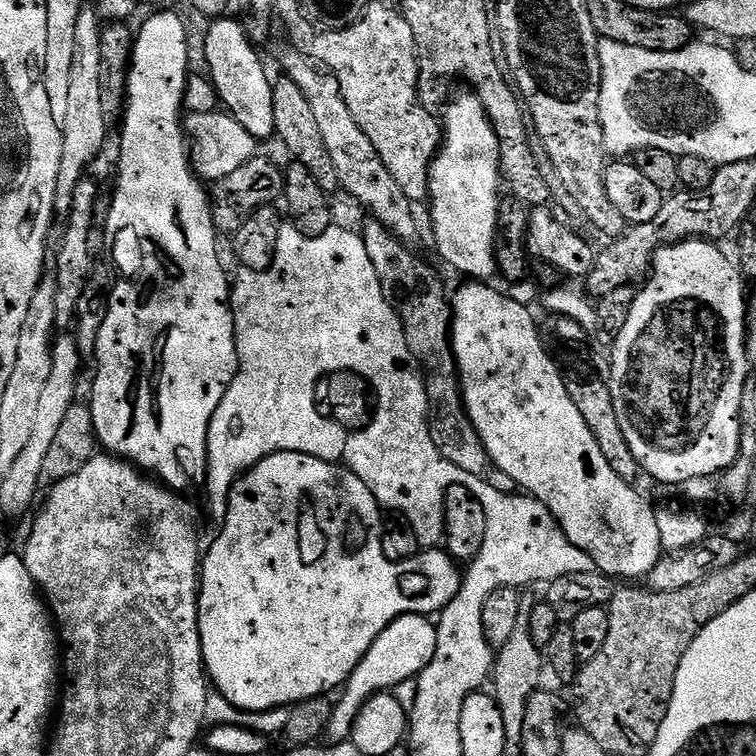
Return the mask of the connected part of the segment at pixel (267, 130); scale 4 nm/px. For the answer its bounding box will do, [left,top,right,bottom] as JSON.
[204,18,276,142]

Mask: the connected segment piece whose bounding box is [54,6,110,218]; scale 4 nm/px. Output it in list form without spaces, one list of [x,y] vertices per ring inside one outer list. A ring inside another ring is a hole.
[[[86,6],[78,14],[78,26],[74,28],[74,58],[70,62],[70,90],[66,109],[66,118],[62,125],[62,163],[58,166],[58,190],[54,198],[55,215],[66,218],[70,214],[70,206],[74,202],[74,190],[78,182],[85,179],[88,167],[96,160],[96,155],[104,148],[104,139],[108,136],[110,122],[102,114],[102,82],[98,82],[98,73],[102,71],[102,46],[100,30],[102,21],[95,7]]]

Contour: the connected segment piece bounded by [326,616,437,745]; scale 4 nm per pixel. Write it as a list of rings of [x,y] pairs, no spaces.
[[[399,616],[366,650],[362,662],[354,666],[348,683],[343,685],[339,693],[340,701],[335,701],[332,717],[328,723],[326,740],[329,745],[351,741],[354,722],[362,710],[362,706],[377,692],[393,690],[400,682],[414,679],[420,675],[424,667],[434,658],[436,644],[436,627],[426,616]]]

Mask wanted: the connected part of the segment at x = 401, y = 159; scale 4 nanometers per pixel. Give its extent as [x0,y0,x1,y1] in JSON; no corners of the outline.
[310,2,442,202]

